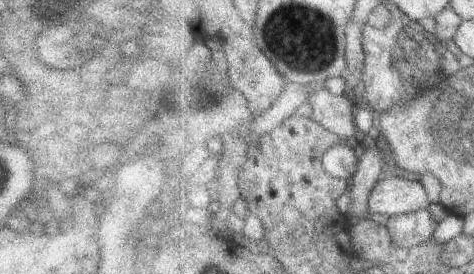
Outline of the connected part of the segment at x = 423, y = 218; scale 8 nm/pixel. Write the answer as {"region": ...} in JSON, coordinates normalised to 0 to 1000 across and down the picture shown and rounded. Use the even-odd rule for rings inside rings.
{"region":[[[905,763],[838,781],[814,814],[838,905],[897,891],[914,872],[926,821]]]}

